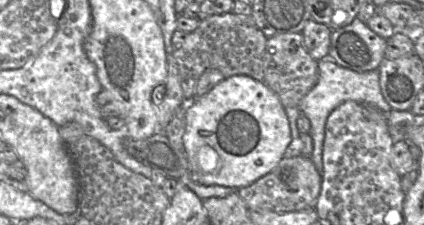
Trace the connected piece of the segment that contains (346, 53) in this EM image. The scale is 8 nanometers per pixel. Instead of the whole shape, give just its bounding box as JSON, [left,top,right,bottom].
[328,19,386,72]

